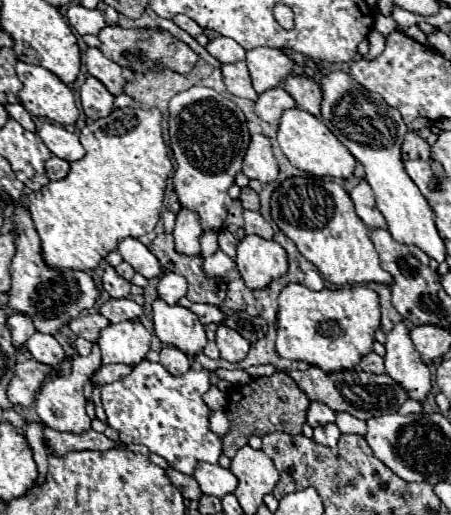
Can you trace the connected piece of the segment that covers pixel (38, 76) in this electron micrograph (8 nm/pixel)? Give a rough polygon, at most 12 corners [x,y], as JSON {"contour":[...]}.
{"contour":[[16,64],[18,92],[32,116],[72,126],[80,110],[50,70]]}

